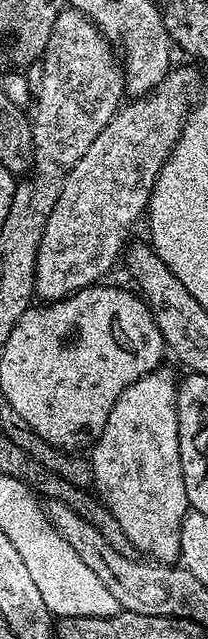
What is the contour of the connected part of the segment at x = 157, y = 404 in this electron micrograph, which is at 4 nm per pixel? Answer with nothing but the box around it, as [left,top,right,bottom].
[90,366,190,565]

